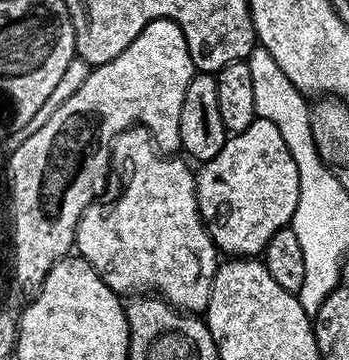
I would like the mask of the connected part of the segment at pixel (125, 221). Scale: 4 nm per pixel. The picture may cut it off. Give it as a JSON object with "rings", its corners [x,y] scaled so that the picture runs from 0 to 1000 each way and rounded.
{"rings":[[[450,417],[407,419],[372,453],[372,489],[350,544],[307,586],[278,586],[261,569],[238,586],[212,650],[221,706],[249,719],[295,781],[341,822],[384,825],[398,814],[450,814],[479,842],[496,842],[513,864],[587,867],[607,781],[625,753],[630,700],[607,658],[590,644],[567,589],[567,503],[559,467],[530,439],[499,442],[496,428]]]}

